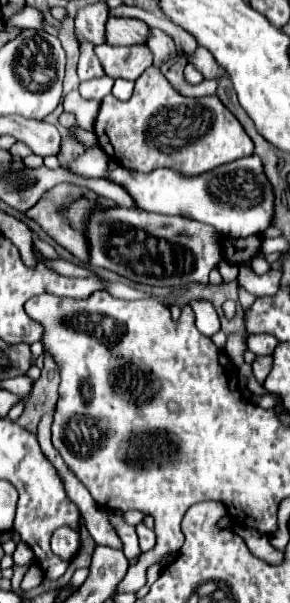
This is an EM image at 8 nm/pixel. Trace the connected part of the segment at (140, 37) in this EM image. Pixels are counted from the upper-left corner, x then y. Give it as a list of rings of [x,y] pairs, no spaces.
[[[110,17],[106,21],[106,43],[108,45],[146,45],[150,37],[150,25],[142,19]]]

